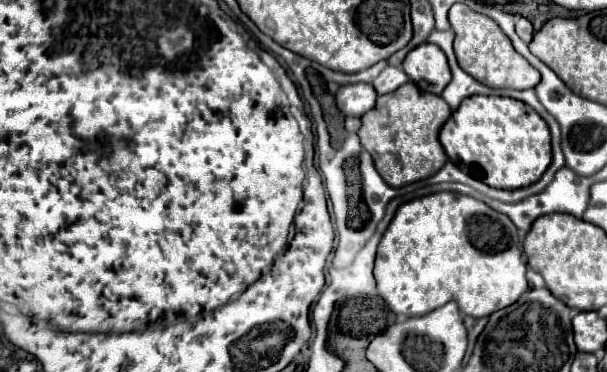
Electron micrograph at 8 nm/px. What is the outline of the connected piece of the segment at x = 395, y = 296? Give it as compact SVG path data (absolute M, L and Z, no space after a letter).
M441 191L403 203L397 209L379 243L373 275L377 279L377 293L393 313L415 317L455 301L463 315L487 317L515 303L515 299L529 289L525 271L527 267L521 259L521 249L517 247L517 227L511 223L511 219L507 219L507 215L473 197Z

